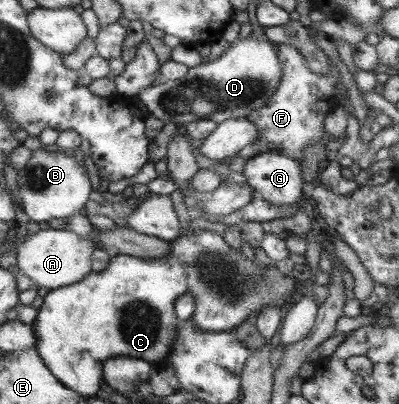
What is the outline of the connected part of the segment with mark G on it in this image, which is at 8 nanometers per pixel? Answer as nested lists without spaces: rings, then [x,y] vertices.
[[[273,151],[246,160],[242,176],[269,205],[278,207],[296,204],[306,189],[298,161]]]

